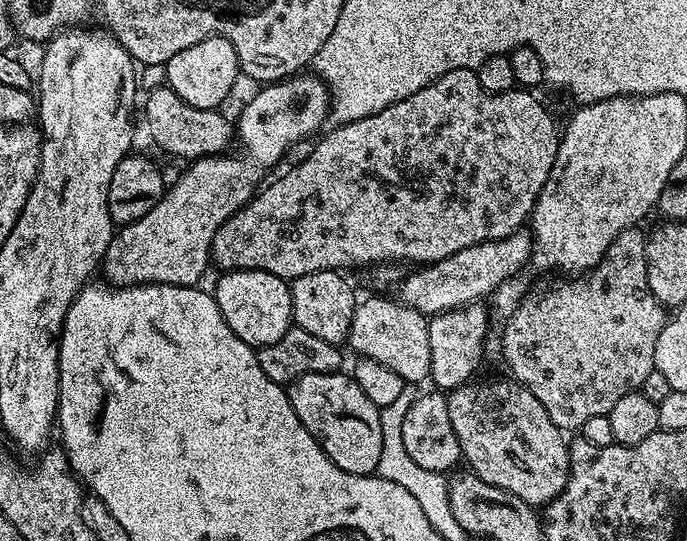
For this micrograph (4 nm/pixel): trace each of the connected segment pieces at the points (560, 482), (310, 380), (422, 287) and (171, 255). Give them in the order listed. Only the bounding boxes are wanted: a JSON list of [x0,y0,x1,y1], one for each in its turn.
[[447,378,570,504],[286,371,382,476],[398,230,532,317],[102,119,296,286]]

